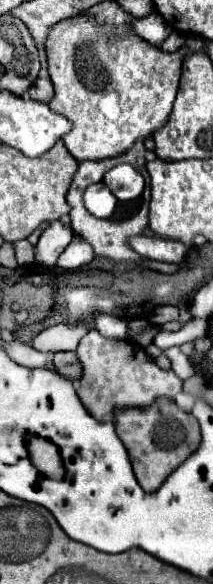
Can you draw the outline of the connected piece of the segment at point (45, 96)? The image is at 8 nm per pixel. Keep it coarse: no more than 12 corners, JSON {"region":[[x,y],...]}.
{"region":[[46,71],[28,89],[34,101],[50,103],[54,87]]}

